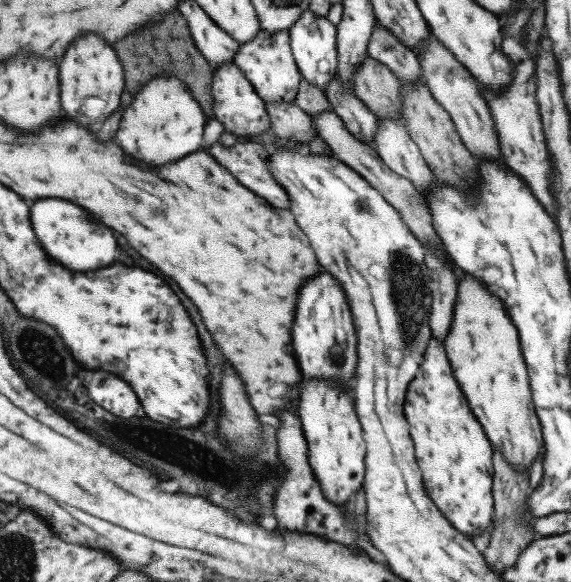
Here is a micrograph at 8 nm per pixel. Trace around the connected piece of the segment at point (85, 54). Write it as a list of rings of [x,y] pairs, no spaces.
[[[87,33],[69,45],[61,61],[61,98],[63,113],[85,125],[99,125],[109,119],[121,105],[121,95],[127,89],[123,62],[114,47],[97,33]]]

